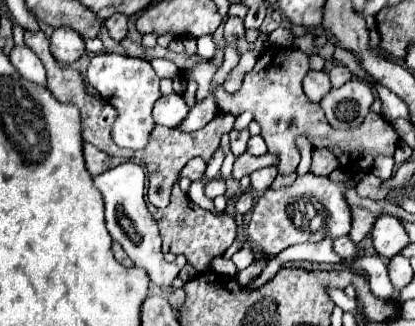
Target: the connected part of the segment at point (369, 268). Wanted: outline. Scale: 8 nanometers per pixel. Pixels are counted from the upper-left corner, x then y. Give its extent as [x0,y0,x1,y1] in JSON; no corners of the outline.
[342,255,392,299]

